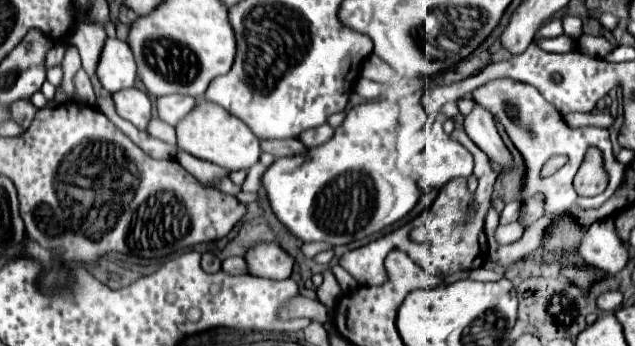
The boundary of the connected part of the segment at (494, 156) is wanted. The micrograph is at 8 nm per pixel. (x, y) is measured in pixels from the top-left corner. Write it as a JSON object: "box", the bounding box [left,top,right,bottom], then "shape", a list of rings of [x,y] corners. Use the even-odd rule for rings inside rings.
{"box":[464,105,514,171],"shape":[[[476,105],[474,111],[466,117],[464,129],[468,137],[490,157],[494,165],[498,165],[502,171],[510,171],[514,167],[512,153],[506,149],[502,137],[496,131],[494,117],[486,109]]]}

